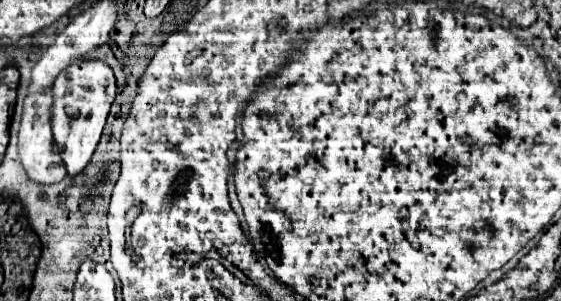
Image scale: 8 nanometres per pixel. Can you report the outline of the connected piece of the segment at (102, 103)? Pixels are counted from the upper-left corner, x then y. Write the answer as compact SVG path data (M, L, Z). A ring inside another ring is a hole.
M76 61L76 65L72 65L70 69L64 69L64 73L56 77L52 85L54 103L52 103L50 125L54 133L54 143L62 155L62 161L70 177L80 175L88 165L100 141L114 97L116 97L114 73L108 65L100 61Z

